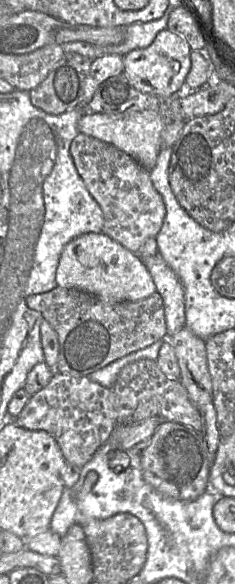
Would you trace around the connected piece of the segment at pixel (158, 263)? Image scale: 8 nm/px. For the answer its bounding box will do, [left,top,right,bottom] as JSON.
[141,254,185,338]

